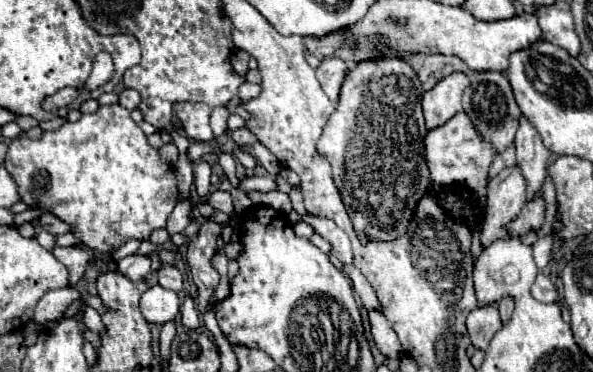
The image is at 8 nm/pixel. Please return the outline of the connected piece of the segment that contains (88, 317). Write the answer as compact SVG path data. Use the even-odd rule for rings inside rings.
M89 306L83 308L83 312L81 312L81 322L83 322L89 330L93 330L93 332L101 332L101 330L103 330L101 316L97 314L97 310L93 310L93 308L89 308Z

